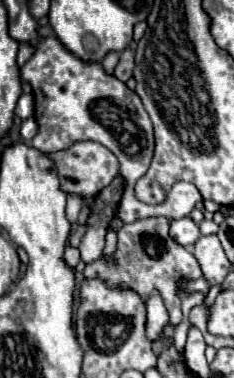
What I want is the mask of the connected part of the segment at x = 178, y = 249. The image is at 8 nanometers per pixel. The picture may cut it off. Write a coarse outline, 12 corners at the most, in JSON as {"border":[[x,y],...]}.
{"border":[[163,216],[123,224],[113,258],[87,278],[157,288],[179,324],[177,278],[201,276],[197,258],[169,236]]}

